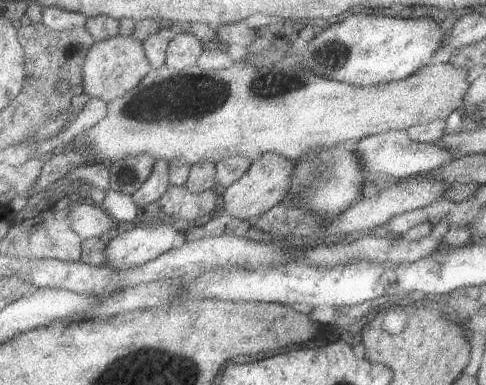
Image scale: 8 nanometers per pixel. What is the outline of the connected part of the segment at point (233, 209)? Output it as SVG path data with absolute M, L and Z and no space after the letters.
M265 153L252 162L251 168L241 180L230 186L221 196L221 211L246 222L253 222L261 213L287 200L292 190L297 160L277 153Z

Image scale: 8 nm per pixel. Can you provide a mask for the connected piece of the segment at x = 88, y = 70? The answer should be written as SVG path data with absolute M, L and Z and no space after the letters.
M119 35L109 40L97 41L84 62L84 92L102 99L107 104L139 88L141 81L153 70L144 42Z

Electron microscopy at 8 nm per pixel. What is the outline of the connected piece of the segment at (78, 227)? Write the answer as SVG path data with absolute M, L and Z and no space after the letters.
M86 199L75 204L70 219L73 230L84 239L100 237L105 232L114 233L117 227L115 218L102 205L97 206L97 204Z

